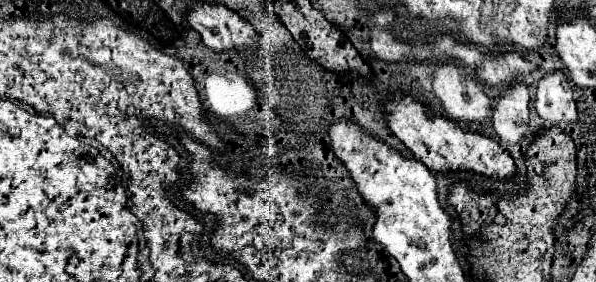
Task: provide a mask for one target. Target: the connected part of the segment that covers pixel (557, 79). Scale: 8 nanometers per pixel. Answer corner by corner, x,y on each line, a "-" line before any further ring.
553,71
539,81
535,109
547,127
573,127
579,121
573,87
561,71

